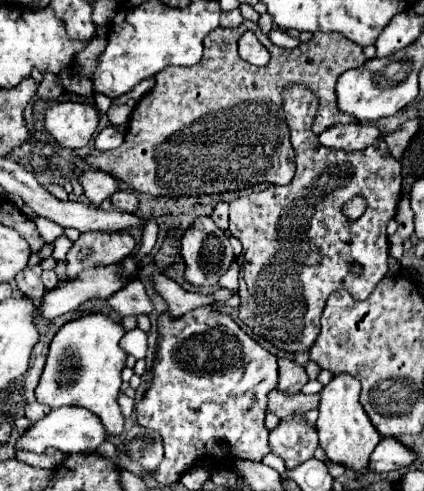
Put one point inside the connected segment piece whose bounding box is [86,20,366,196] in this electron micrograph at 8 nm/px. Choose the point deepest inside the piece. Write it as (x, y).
(218, 126)

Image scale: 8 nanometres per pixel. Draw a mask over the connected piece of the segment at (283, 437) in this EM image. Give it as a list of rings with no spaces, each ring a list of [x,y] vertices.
[[[296,412],[280,420],[270,432],[270,446],[274,454],[286,462],[286,468],[292,470],[314,456],[314,450],[318,448],[318,434],[316,428],[306,422],[304,412]]]

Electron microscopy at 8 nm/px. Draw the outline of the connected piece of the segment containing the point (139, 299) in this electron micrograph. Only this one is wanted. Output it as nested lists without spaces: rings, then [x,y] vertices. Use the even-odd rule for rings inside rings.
[[[132,282],[114,296],[108,298],[108,304],[120,314],[120,316],[138,316],[138,314],[150,314],[154,310],[150,296],[146,294],[146,288],[142,282]]]

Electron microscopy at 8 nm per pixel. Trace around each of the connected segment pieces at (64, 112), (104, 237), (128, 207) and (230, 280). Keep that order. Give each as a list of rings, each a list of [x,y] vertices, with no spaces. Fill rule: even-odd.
[[[58,102],[46,110],[46,130],[62,148],[82,148],[98,126],[98,112],[90,104]]]
[[[86,232],[74,242],[68,252],[68,278],[76,278],[86,268],[108,266],[124,260],[136,248],[136,240],[130,232]]]
[[[114,192],[112,196],[110,196],[110,200],[112,200],[112,204],[118,208],[118,210],[122,210],[122,212],[130,212],[130,214],[134,214],[136,210],[138,210],[138,196],[136,194],[132,194],[132,192]]]
[[[232,264],[232,268],[218,280],[218,286],[226,288],[226,290],[232,290],[234,294],[238,292],[238,266],[236,264]]]

